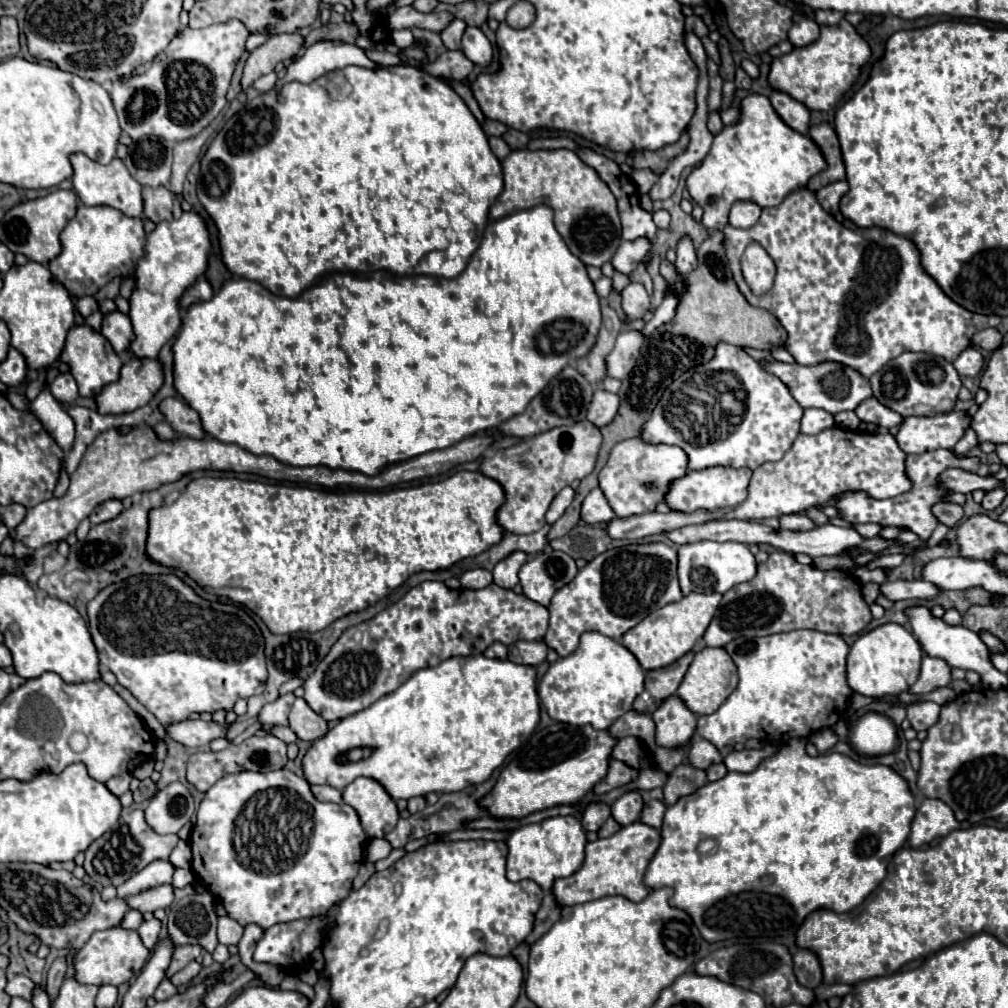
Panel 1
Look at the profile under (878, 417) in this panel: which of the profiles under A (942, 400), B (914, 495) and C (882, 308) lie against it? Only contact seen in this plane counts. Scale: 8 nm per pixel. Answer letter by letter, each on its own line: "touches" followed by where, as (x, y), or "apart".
A: touches (887, 406)
B: apart
C: apart

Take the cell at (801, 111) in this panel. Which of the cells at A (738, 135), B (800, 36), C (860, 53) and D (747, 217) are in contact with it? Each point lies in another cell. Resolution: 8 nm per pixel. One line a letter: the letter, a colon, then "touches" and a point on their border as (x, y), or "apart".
A: touches (784, 120)
B: apart
C: touches (792, 97)
D: apart

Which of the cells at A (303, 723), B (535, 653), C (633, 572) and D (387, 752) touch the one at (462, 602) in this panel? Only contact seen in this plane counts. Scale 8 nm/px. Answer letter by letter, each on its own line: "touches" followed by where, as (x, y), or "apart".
A: touches (314, 710)
B: touches (525, 640)
C: touches (548, 623)
D: touches (406, 680)

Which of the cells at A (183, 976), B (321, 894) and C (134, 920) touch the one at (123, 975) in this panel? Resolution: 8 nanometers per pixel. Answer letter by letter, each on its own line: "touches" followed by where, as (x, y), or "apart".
A: apart
B: apart
C: touches (127, 928)

